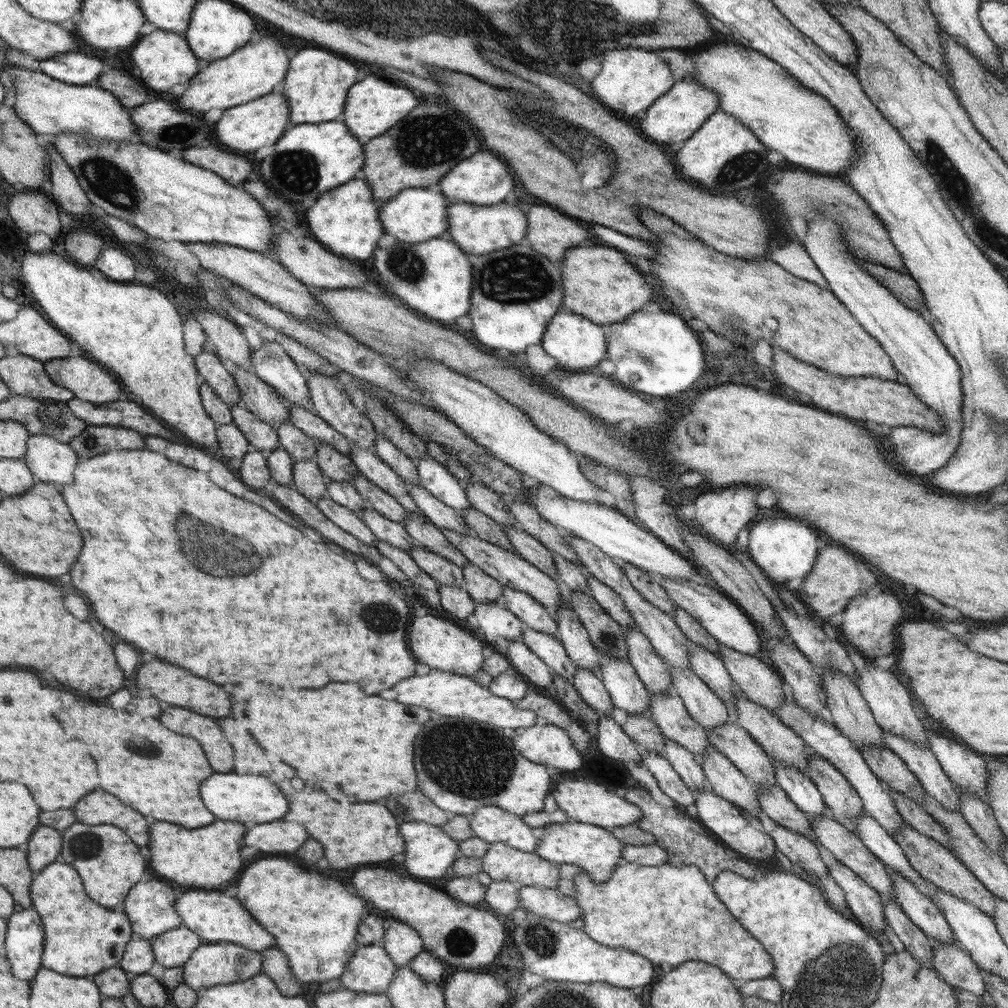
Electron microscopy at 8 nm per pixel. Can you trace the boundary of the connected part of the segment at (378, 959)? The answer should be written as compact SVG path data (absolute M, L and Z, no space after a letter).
M381 944L359 945L355 954L351 956L350 962L346 964L346 971L339 976L342 988L352 992L364 992L366 994L382 994L391 987L392 977L400 966L395 965L395 961Z

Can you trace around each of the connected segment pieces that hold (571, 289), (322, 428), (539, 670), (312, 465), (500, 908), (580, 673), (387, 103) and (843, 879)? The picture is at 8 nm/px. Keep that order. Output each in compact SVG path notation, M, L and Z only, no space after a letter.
M597 245L570 248L558 266L564 289L562 309L583 316L594 324L608 326L620 322L640 310L642 304L650 302L654 296L652 286L642 272L638 272L632 260L616 248Z
M290 405L290 422L315 442L324 442L335 448L340 454L351 454L351 442L334 430L323 418L316 416L312 410L303 406Z
M522 640L509 641L508 652L504 654L522 676L535 688L548 689L553 684L553 671L538 655L532 652Z
M314 458L309 460L294 461L293 463L293 484L294 488L316 503L322 498L330 498L327 484L330 479L320 470Z
M492 881L486 887L486 894L481 905L489 908L490 911L496 914L504 915L506 918L520 906L518 889L520 885L514 882Z
M578 666L572 684L578 691L580 698L583 698L588 706L596 710L599 717L612 718L614 706L598 673L590 672L587 668Z
M364 76L364 80L357 82L347 92L346 106L343 108L342 121L350 128L351 133L362 143L384 134L388 128L392 128L396 122L400 122L404 116L411 114L418 107L418 98L410 92L409 88L394 86L394 83L378 76Z
M818 848L829 875L845 892L845 899L857 922L866 929L884 931L886 921L882 896L853 870L844 866L826 848Z

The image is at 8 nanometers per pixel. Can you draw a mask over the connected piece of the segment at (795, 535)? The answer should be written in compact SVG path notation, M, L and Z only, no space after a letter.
M767 518L754 524L749 531L749 542L746 553L756 563L764 574L774 582L786 582L792 578L805 578L813 567L818 556L820 536L816 530L806 526L800 520L792 518Z

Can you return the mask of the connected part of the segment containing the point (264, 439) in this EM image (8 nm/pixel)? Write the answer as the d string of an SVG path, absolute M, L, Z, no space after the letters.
M241 403L232 405L231 413L233 423L242 431L255 450L270 452L282 447L277 428L260 420L255 413Z

